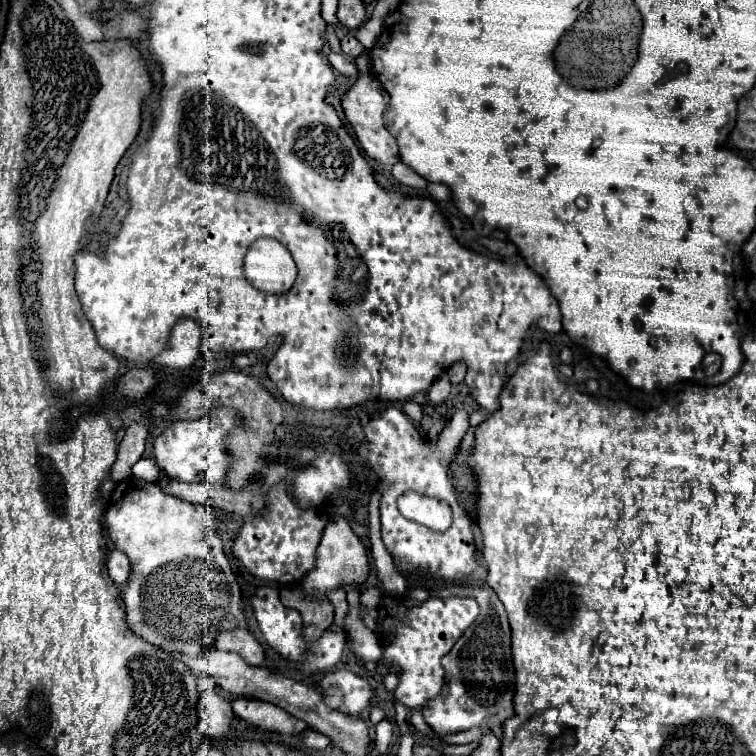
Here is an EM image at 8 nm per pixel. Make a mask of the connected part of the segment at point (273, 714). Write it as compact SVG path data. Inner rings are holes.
M240 696L240 698L234 698L232 708L234 708L236 716L240 716L248 724L254 724L264 730L272 730L272 732L280 732L280 734L302 734L310 728L302 720L292 718L288 712L284 712L278 706L272 706L268 702Z

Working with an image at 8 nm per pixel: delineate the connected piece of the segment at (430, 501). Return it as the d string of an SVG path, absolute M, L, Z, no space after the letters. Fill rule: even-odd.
M418 494L402 496L400 500L402 514L434 532L444 532L452 524L452 510L440 498L426 498Z

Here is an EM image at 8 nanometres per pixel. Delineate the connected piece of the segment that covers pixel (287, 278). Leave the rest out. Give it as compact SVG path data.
M274 238L256 240L244 260L246 280L262 292L282 294L296 280L296 264L290 252Z

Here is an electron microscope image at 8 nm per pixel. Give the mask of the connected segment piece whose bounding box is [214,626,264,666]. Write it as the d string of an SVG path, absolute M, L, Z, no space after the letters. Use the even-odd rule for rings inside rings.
M236 626L232 630L222 630L214 636L214 640L216 640L216 648L240 654L250 666L260 666L262 660L264 660L262 646L248 632L248 628Z

